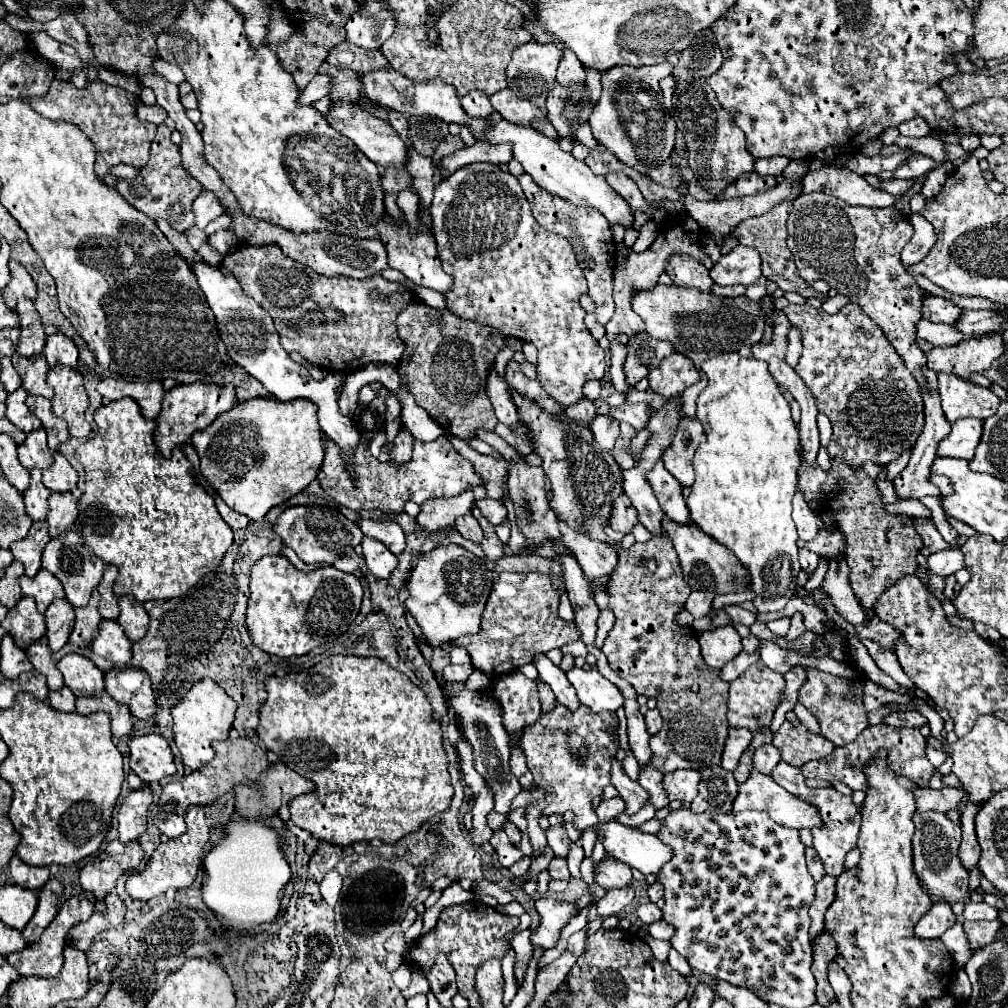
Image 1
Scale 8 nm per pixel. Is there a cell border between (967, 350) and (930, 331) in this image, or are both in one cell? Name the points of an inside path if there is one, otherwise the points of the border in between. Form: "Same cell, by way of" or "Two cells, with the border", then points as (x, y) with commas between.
Two cells, with the border (934, 347), (953, 347), (954, 345), (960, 344), (962, 341), (965, 341), (966, 339)

